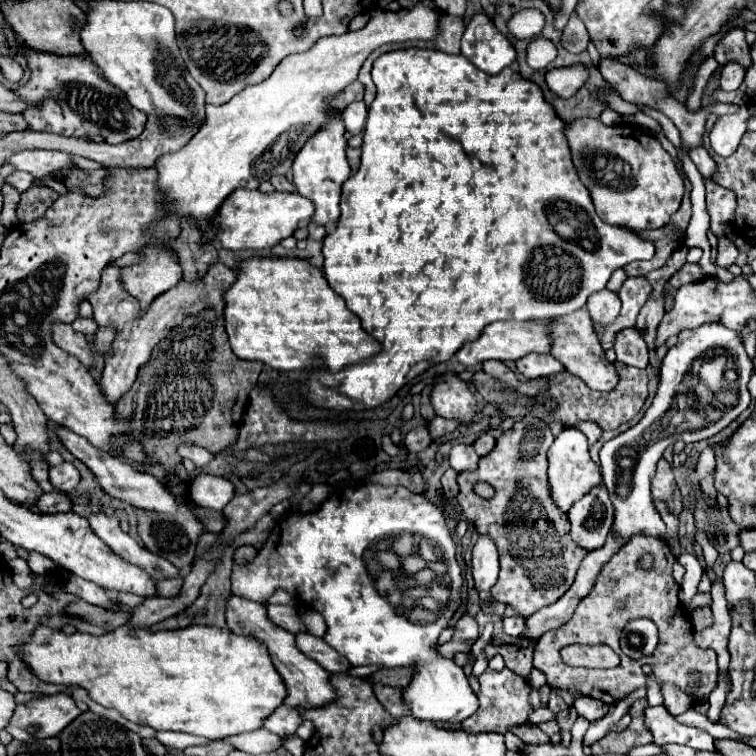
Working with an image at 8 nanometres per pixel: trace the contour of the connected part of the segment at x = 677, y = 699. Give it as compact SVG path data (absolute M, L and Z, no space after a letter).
M664 684L662 694L664 694L664 706L668 708L670 714L682 714L692 708L690 696L686 696L680 688L676 688L672 684Z

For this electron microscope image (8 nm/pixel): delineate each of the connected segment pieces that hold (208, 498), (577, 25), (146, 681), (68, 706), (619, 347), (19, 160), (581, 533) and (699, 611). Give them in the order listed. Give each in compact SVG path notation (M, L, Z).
M202 474L190 482L190 494L192 500L196 500L196 504L222 510L234 498L236 488L228 478Z
M576 10L570 14L570 20L566 24L566 28L562 30L562 44L568 52L572 54L580 54L582 50L586 50L588 46L588 30L584 26L584 22L580 20L580 16L576 14Z
M36 626L32 638L16 646L16 654L38 680L48 684L80 686L94 702L102 704L104 708L118 710L134 724L150 726L154 730L188 732L206 736L210 740L262 728L262 720L286 698L286 686L280 674L274 670L266 646L252 636L244 638L230 630L210 626L188 626L182 630L158 632L152 632L150 628L128 630L128 626L118 626L104 636L84 632L74 632L68 636L62 630Z
M68 694L44 696L42 700L30 704L18 704L8 732L20 742L42 740L58 736L64 726L68 726L68 722L76 720L80 714L82 712Z
M634 326L628 330L620 330L620 334L616 334L614 352L618 360L628 366L636 366L636 368L648 366L648 346L642 338L642 332Z
M18 150L16 154L6 158L8 164L12 164L16 170L26 170L34 174L34 178L50 176L60 168L74 168L76 164L72 158L58 150Z
M594 486L584 498L568 510L570 518L570 536L572 540L586 548L586 550L596 550L606 542L606 536L610 532L612 520L614 520L614 510L606 492L606 486Z
M710 606L699 607L691 615L694 630L702 631L713 624L713 615Z

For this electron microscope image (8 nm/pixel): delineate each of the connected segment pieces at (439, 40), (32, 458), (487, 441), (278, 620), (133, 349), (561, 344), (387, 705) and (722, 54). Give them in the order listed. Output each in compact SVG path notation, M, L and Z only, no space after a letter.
M442 14L442 24L440 24L440 34L432 42L410 42L414 46L428 46L432 50L442 50L446 54L460 54L460 38L464 32L464 24L460 16L450 16Z
M27 450L24 453L28 456L31 474L38 484L40 484L40 488L42 488L44 492L54 492L56 488L50 484L48 479L48 465L40 460L40 454L30 452L30 450Z
M484 432L484 434L480 434L480 436L476 438L474 448L476 448L476 452L478 452L480 456L486 456L486 454L494 448L494 444L496 444L496 440L494 440L488 432Z
M266 604L266 612L268 612L268 618L276 626L280 626L280 628L292 632L292 634L304 630L304 626L302 626L302 622L300 622L300 618L298 618L298 614L296 614L296 610L292 606L272 606L272 604Z
M216 262L208 268L208 272L202 278L198 278L194 282L180 280L174 286L174 290L160 294L150 304L150 308L142 314L136 298L132 298L128 292L124 292L124 286L120 282L120 274L122 274L120 266L108 264L100 276L100 288L90 296L94 320L98 322L98 326L112 326L116 330L116 338L110 346L110 352L104 354L104 372L102 372L102 380L100 380L102 396L110 404L116 404L130 390L140 366L144 362L148 362L156 344L160 340L164 340L172 328L176 328L180 322L184 322L184 318L194 316L194 314L202 312L204 308L212 308L216 312L216 316L222 318L224 306L226 306L224 294L238 278L238 272Z
M580 308L564 318L556 318L548 324L548 332L552 334L552 350L550 354L564 364L564 368L572 374L576 374L578 378L582 378L592 390L612 390L618 382L618 374L614 370L614 366L606 360L604 356L604 348L600 346L598 334L594 330L592 318L588 314L586 308Z
M374 684L374 692L376 692L378 702L384 706L384 710L388 710L388 714L392 718L400 718L400 716L408 714L408 710L404 710L404 706L402 706L402 690Z
M732 26L716 44L714 58L718 64L726 64L726 62L734 60L734 62L740 62L744 68L748 68L750 66L748 50L750 50L750 46L744 40L744 30L738 26Z

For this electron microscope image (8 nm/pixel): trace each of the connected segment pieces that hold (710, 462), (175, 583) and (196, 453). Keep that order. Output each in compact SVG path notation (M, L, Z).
M708 446L708 448L700 454L700 458L698 458L698 462L696 462L696 474L698 474L698 478L706 478L708 474L714 472L714 468L716 468L714 446Z
M174 578L174 580L164 580L156 584L156 596L160 598L174 598L182 588L182 578Z
M180 446L178 454L180 454L182 458L192 460L192 462L194 462L198 468L202 468L202 466L210 464L210 462L212 462L212 458L214 458L214 456L212 456L208 450L198 448L198 446Z

